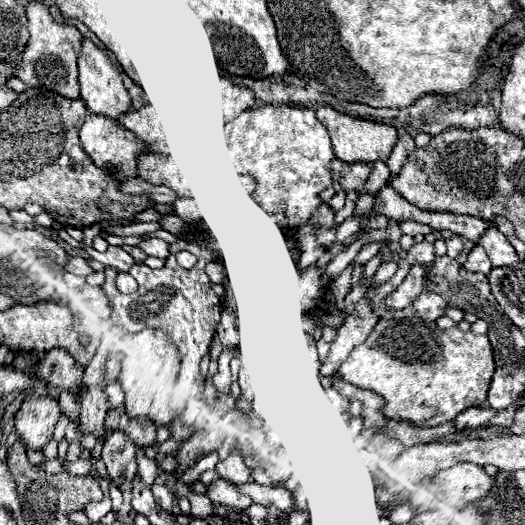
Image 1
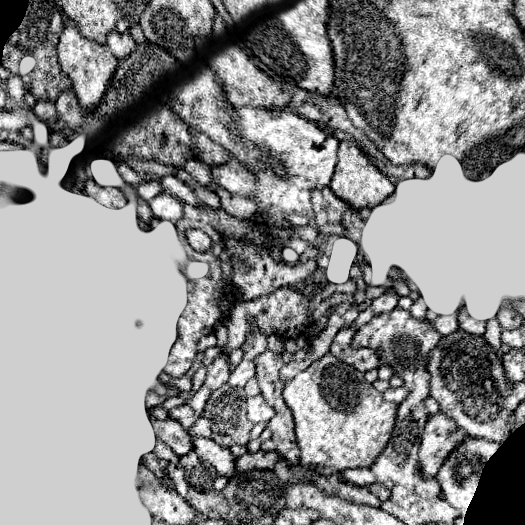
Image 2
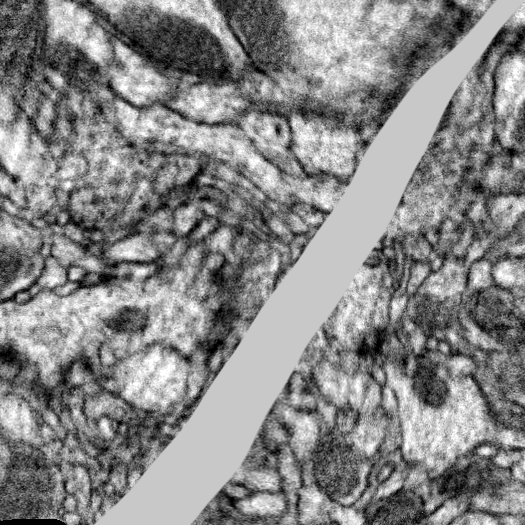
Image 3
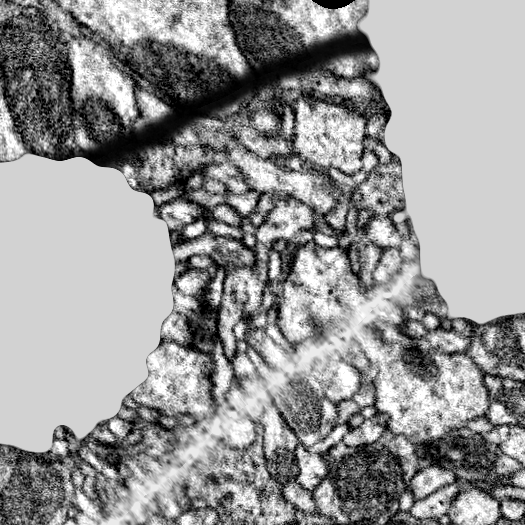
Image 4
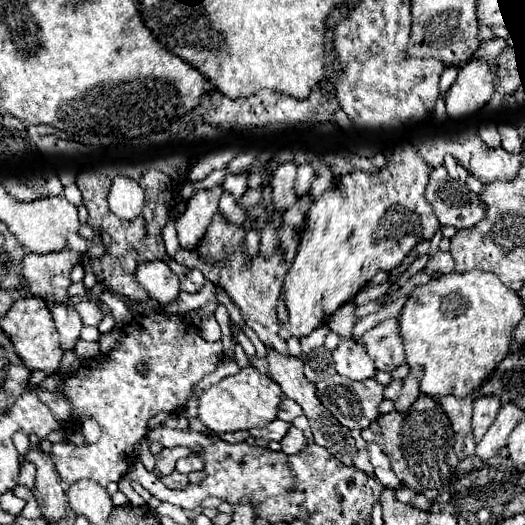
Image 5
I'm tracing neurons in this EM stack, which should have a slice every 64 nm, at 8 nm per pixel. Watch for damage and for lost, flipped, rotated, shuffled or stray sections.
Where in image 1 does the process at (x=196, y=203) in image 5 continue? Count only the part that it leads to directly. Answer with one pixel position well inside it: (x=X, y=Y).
(x=157, y=248)

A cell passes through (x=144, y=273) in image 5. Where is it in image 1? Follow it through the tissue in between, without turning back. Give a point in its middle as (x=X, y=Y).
(x=119, y=258)

